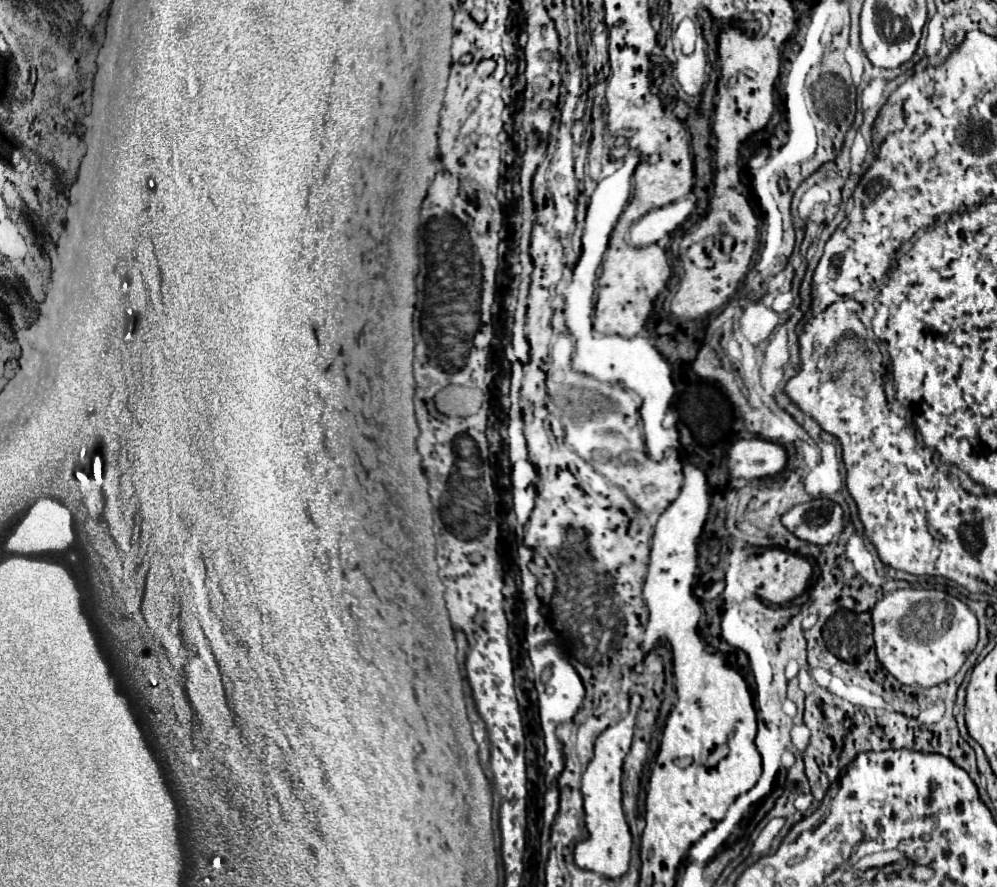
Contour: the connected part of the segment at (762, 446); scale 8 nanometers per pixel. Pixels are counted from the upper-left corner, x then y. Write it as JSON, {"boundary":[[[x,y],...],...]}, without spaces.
{"boundary":[[[738,440],[730,448],[728,468],[734,478],[764,478],[780,474],[788,454],[784,446],[768,440]]]}

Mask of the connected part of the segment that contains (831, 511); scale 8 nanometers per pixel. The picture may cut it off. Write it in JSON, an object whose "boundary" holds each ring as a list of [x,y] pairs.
{"boundary":[[[818,498],[794,506],[782,516],[782,524],[800,540],[824,546],[844,530],[844,510],[840,504]]]}

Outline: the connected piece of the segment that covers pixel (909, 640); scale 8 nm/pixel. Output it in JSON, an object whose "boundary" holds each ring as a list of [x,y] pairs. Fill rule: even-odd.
{"boundary":[[[918,585],[908,586],[886,594],[872,610],[874,622],[874,642],[876,654],[880,664],[902,684],[918,684],[922,688],[938,686],[950,680],[966,658],[972,654],[978,642],[978,618],[974,612],[960,602],[958,598],[950,596],[942,590],[925,589]]]}

